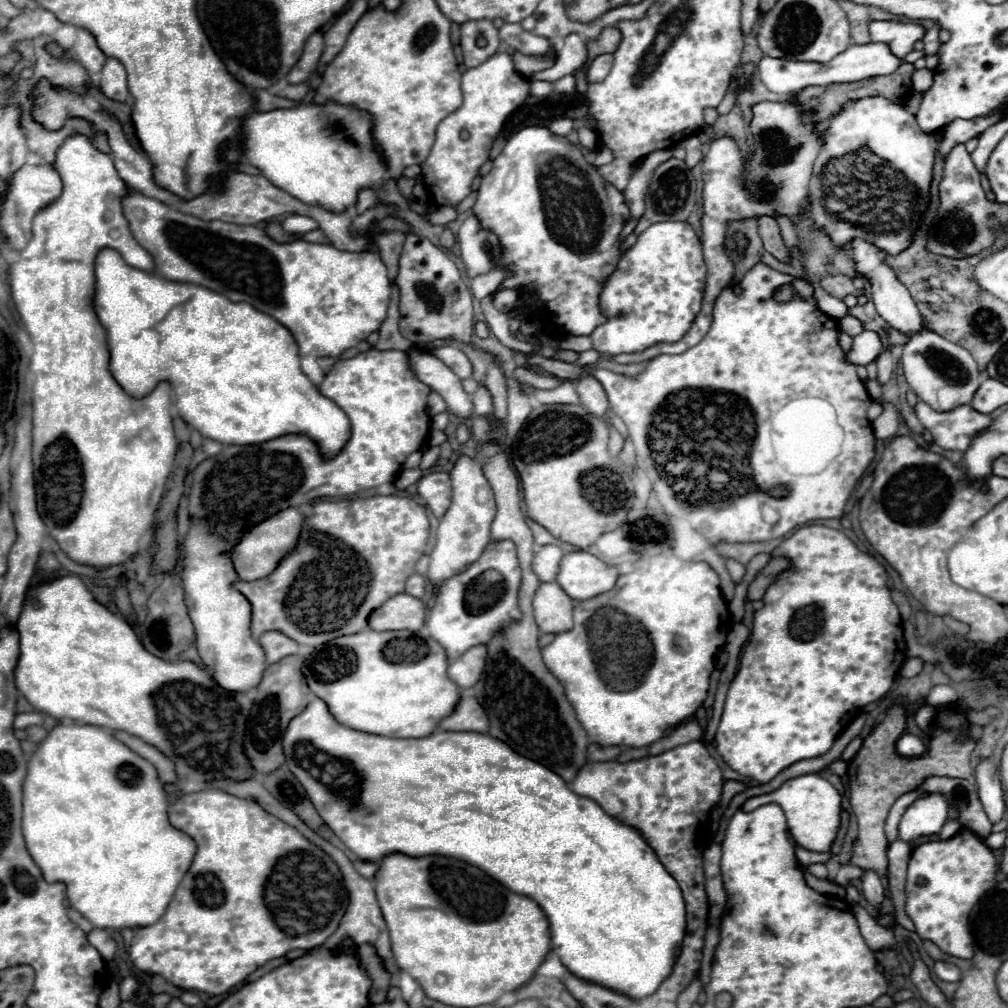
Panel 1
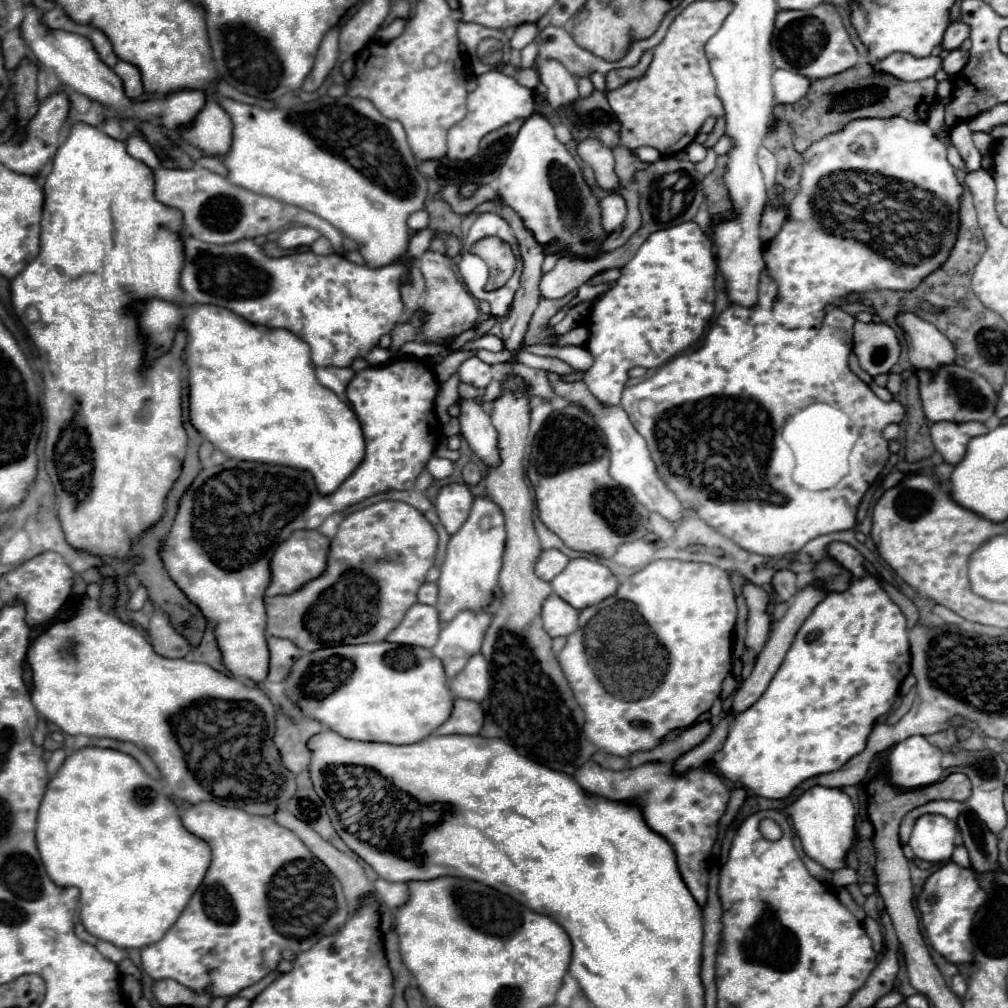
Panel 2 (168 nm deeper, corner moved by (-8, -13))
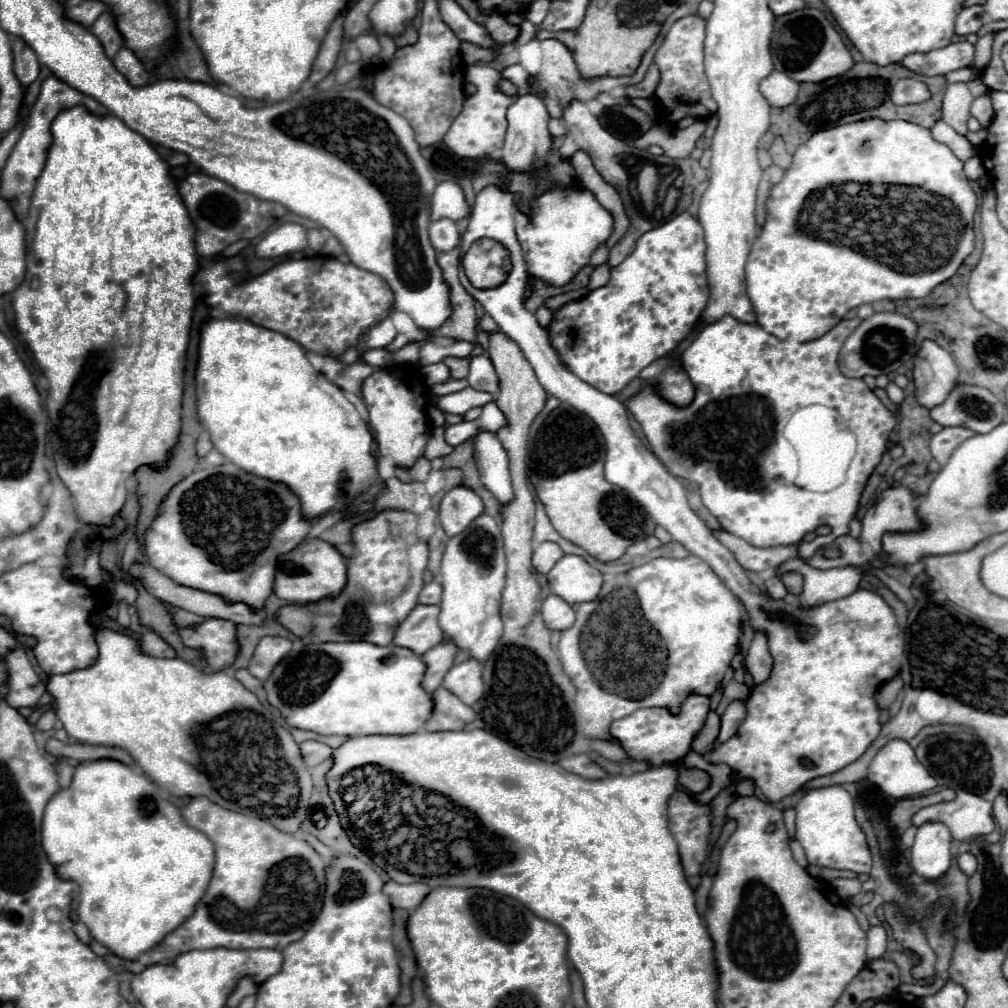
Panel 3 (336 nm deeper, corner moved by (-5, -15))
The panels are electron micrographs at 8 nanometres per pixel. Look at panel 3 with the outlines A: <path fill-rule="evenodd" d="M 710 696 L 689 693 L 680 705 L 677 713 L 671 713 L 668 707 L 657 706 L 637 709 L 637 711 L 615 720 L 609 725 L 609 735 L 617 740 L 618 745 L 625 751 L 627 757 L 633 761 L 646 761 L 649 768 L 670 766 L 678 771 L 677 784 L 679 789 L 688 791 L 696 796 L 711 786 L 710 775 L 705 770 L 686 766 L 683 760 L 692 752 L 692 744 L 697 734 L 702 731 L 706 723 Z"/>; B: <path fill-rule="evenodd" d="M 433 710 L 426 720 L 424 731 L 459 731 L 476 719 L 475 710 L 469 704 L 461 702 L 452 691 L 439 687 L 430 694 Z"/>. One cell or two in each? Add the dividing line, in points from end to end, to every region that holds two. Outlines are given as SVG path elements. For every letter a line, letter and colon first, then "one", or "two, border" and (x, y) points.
A: one
B: one

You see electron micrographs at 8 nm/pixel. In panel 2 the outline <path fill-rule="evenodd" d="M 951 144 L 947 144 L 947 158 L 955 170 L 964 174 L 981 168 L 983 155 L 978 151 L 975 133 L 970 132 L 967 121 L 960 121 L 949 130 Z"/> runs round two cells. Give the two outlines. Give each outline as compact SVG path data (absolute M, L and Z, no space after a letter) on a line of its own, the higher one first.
M960 121L952 130L949 130L951 144L964 161L965 167L962 173L968 174L976 172L981 168L983 155L978 151L975 141L975 133L970 132L967 121Z
M947 144L947 158L950 164L955 167L956 171L962 172L965 164L954 144Z

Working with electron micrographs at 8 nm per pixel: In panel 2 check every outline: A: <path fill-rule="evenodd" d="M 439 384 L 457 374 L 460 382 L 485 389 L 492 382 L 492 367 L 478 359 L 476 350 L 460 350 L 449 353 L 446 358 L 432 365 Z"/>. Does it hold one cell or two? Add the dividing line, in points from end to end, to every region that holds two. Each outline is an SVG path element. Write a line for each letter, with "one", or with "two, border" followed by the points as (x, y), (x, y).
A: two, border (475, 356), (466, 357), (457, 367), (457, 373)

